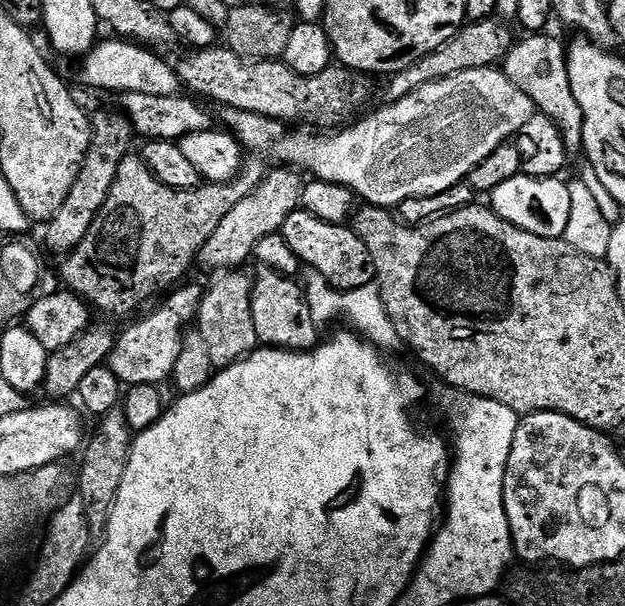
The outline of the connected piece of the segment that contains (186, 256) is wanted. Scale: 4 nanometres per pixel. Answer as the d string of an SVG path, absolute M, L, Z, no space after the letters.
M130 155L122 159L118 167L118 175L114 179L114 187L110 187L110 195L106 195L106 203L100 214L94 219L92 232L78 243L73 253L63 258L64 266L60 269L60 277L67 288L77 297L83 297L93 310L101 309L112 317L131 318L136 308L143 301L148 301L159 289L168 291L177 283L185 280L184 272L197 260L200 248L214 235L218 223L226 219L227 213L242 203L258 183L266 176L265 158L260 155L248 155L244 159L244 167L234 181L223 183L204 183L199 189L175 189L162 183L148 170L143 156Z

